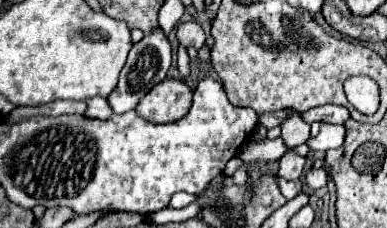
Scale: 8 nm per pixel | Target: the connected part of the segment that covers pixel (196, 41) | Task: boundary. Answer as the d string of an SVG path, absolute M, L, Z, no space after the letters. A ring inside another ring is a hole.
M188 21L188 23L178 25L178 41L180 41L180 45L200 49L204 45L204 39L206 39L204 29L198 23Z

